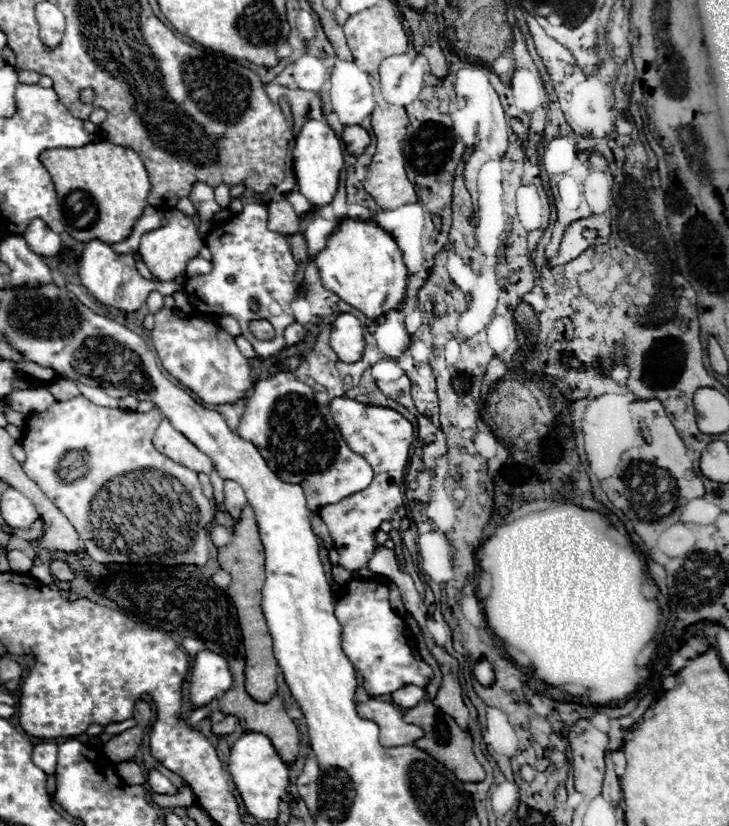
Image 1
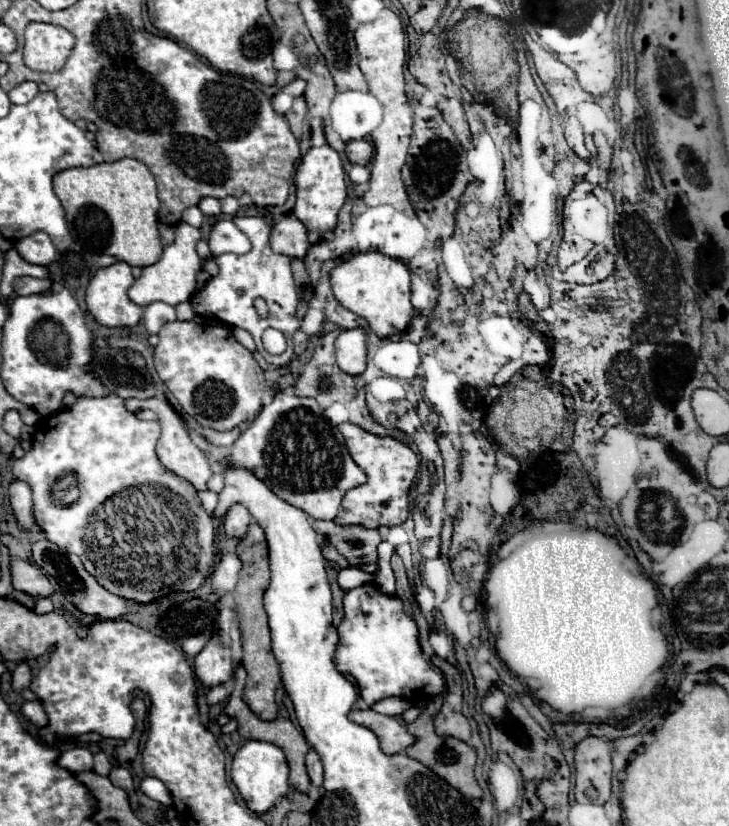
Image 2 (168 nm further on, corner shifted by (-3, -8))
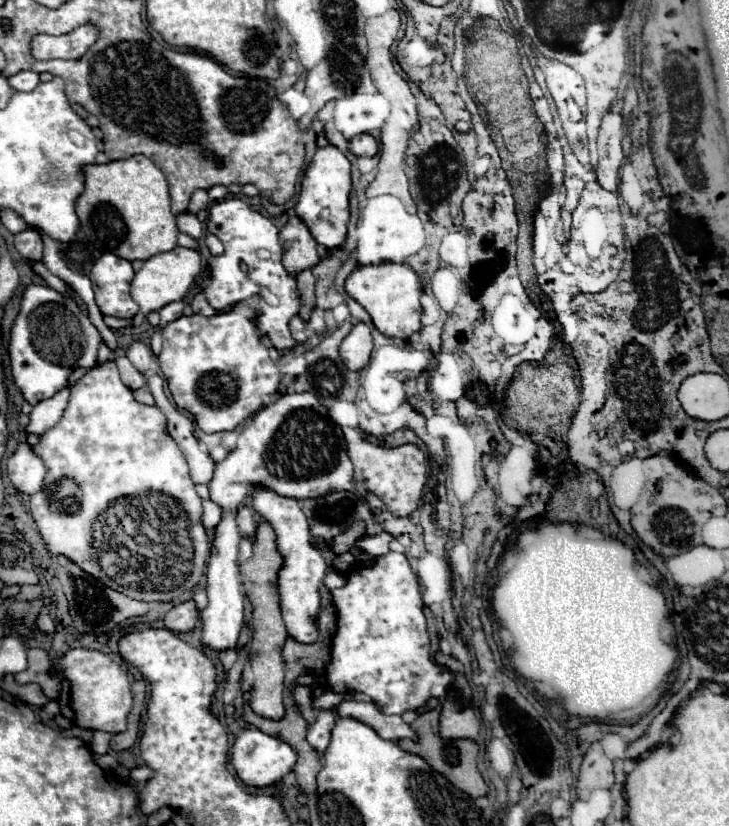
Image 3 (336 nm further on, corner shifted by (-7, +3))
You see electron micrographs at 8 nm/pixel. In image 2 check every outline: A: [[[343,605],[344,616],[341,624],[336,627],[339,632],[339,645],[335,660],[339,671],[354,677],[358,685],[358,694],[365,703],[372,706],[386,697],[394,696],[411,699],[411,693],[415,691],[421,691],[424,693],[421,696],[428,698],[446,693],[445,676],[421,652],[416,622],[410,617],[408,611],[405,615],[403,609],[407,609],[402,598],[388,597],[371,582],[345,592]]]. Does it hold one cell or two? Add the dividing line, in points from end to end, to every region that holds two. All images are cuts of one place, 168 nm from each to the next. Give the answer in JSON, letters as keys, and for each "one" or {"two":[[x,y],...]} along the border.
{"A":"one"}

